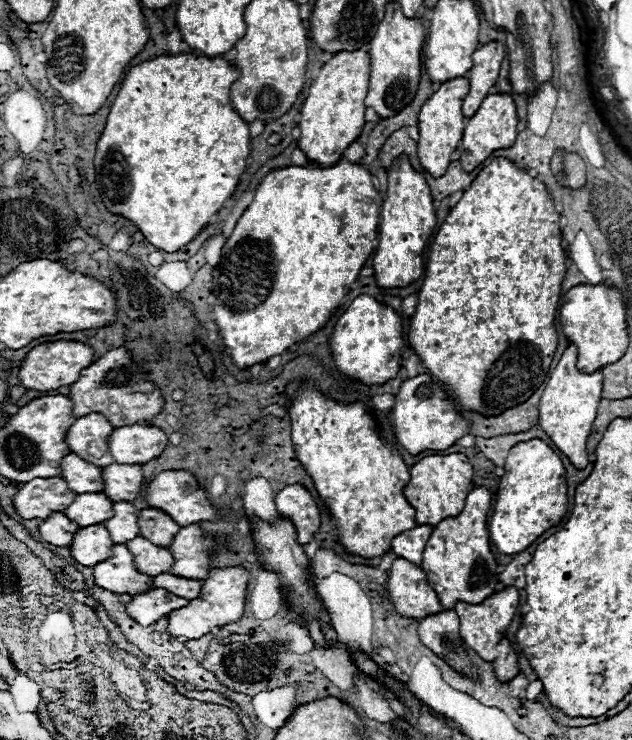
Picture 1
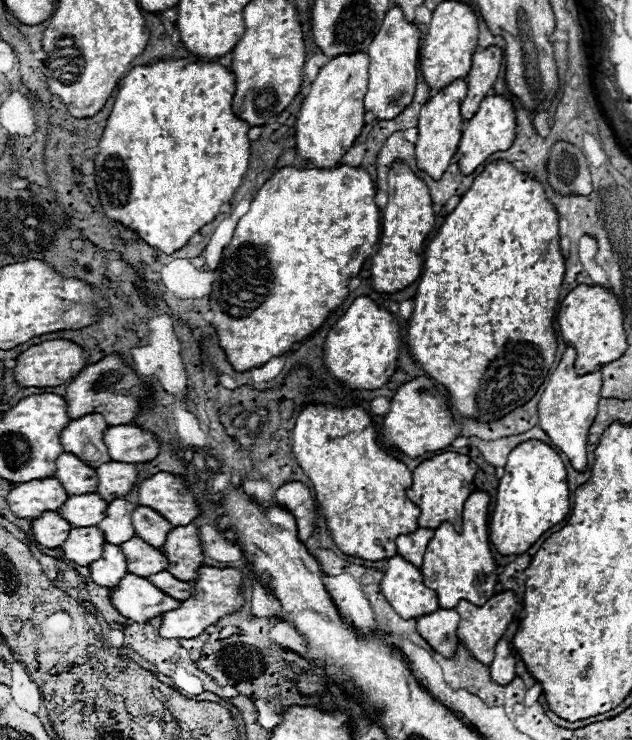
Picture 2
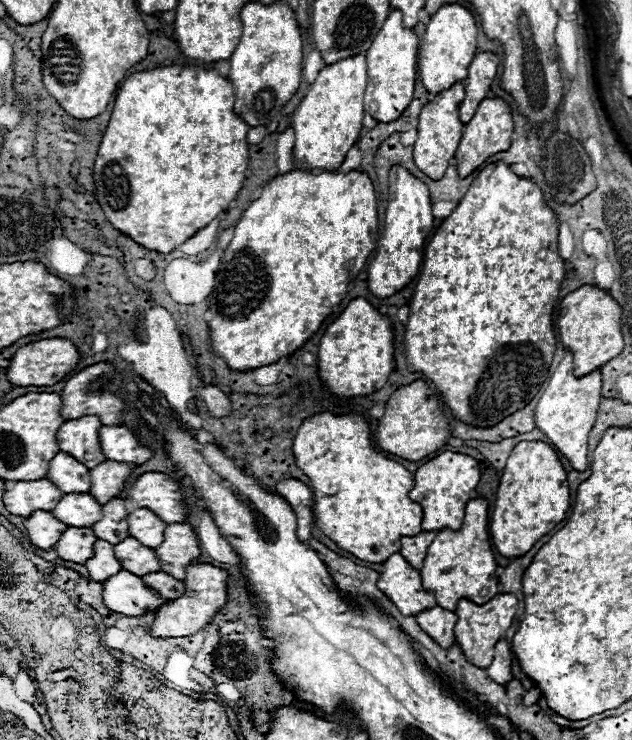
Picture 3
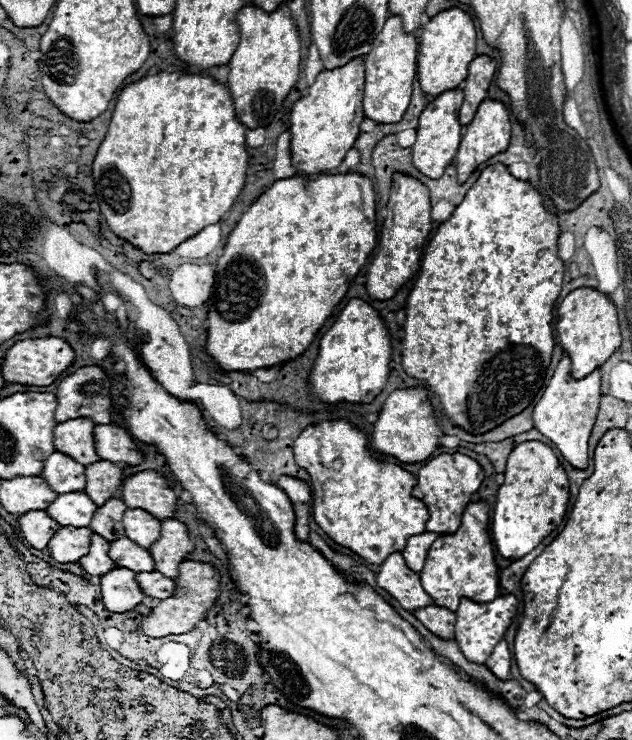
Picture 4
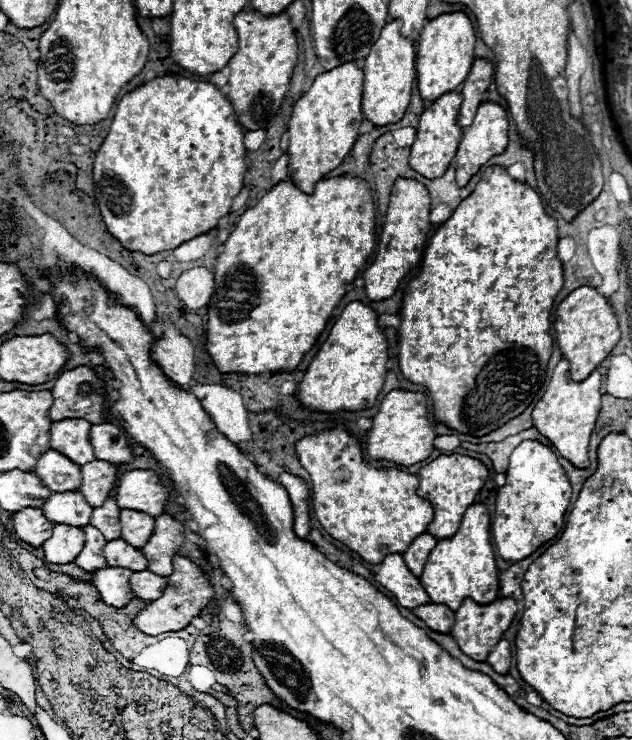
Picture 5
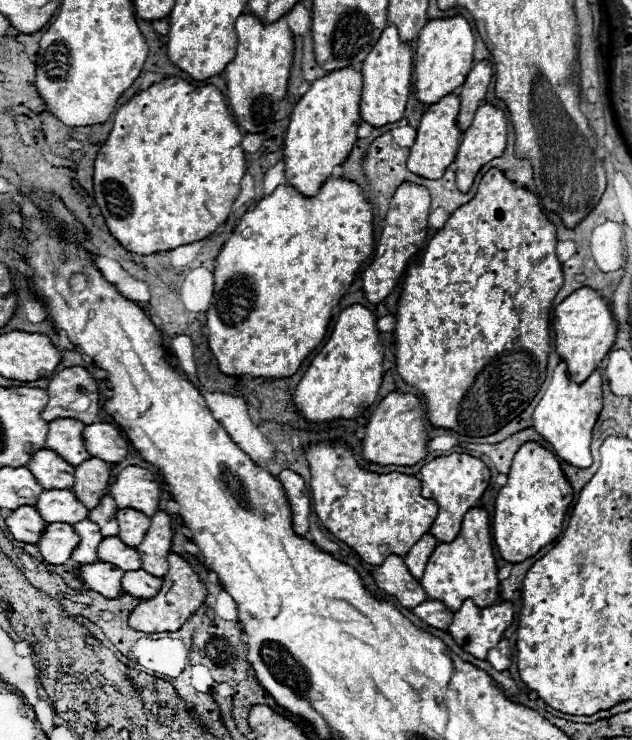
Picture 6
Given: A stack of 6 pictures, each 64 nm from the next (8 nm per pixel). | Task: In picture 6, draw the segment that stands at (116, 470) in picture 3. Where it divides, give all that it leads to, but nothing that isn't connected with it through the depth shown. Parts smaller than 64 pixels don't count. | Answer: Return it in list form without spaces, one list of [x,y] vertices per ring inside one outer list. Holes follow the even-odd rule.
[[[88,458],[74,470],[74,496],[92,510],[100,504],[100,498],[106,494],[110,484],[110,466],[100,458]]]

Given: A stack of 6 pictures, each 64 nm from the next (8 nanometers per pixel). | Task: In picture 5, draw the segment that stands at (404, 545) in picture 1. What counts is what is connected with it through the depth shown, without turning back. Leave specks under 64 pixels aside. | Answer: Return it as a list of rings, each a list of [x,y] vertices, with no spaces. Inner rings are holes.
[[[420,534],[420,536],[410,544],[410,548],[404,552],[404,562],[406,562],[406,566],[410,568],[410,572],[412,572],[414,576],[420,578],[420,574],[422,574],[422,570],[424,570],[424,564],[426,564],[426,560],[428,560],[428,554],[430,554],[432,548],[436,546],[436,542],[438,542],[438,538],[434,538],[432,534]]]

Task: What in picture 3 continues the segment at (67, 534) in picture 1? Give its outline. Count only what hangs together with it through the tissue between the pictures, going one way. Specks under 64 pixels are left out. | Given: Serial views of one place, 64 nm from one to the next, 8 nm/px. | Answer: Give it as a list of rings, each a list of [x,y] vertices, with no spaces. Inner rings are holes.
[[[38,510],[38,512],[30,514],[28,518],[24,518],[24,526],[26,526],[30,544],[34,544],[36,548],[42,548],[42,550],[50,550],[62,536],[64,528],[68,528],[66,524],[56,520],[46,510]]]

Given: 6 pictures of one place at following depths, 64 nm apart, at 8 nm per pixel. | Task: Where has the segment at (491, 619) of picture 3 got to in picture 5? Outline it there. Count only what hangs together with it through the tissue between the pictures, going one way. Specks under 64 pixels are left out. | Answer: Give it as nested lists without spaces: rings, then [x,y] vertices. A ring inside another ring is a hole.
[[[498,598],[492,604],[476,604],[474,600],[464,600],[464,604],[460,604],[460,608],[454,612],[454,624],[450,634],[466,656],[484,662],[486,656],[494,650],[494,646],[502,640],[502,634],[512,624],[516,610],[518,610],[516,600],[508,600],[508,598]]]

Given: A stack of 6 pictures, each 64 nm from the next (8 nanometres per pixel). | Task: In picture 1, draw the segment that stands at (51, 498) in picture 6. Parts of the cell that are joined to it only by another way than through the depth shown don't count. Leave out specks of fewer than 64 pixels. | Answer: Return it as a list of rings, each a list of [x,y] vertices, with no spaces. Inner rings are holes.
[[[102,492],[96,494],[78,494],[72,504],[62,510],[72,522],[86,528],[92,524],[102,524],[104,520],[112,518],[112,500],[108,500]]]

